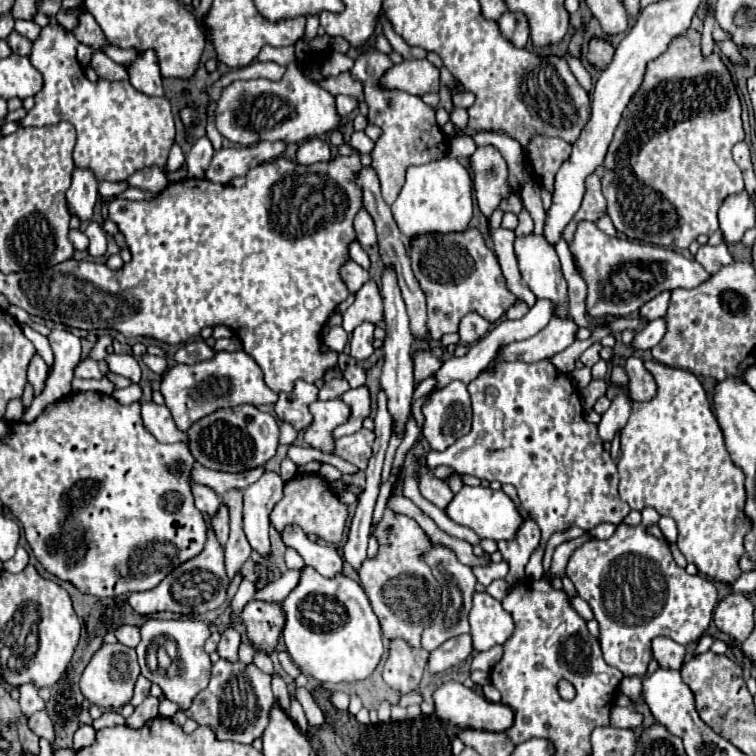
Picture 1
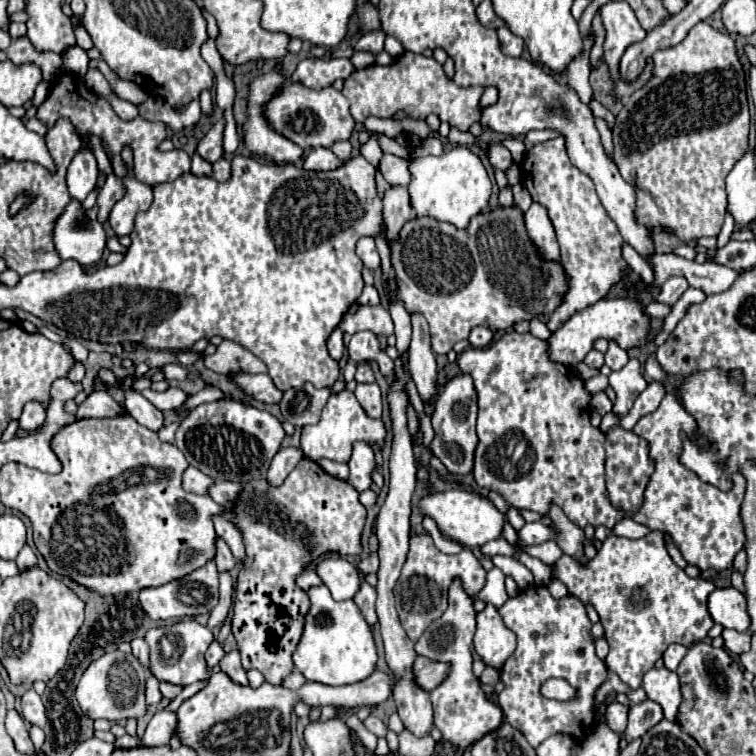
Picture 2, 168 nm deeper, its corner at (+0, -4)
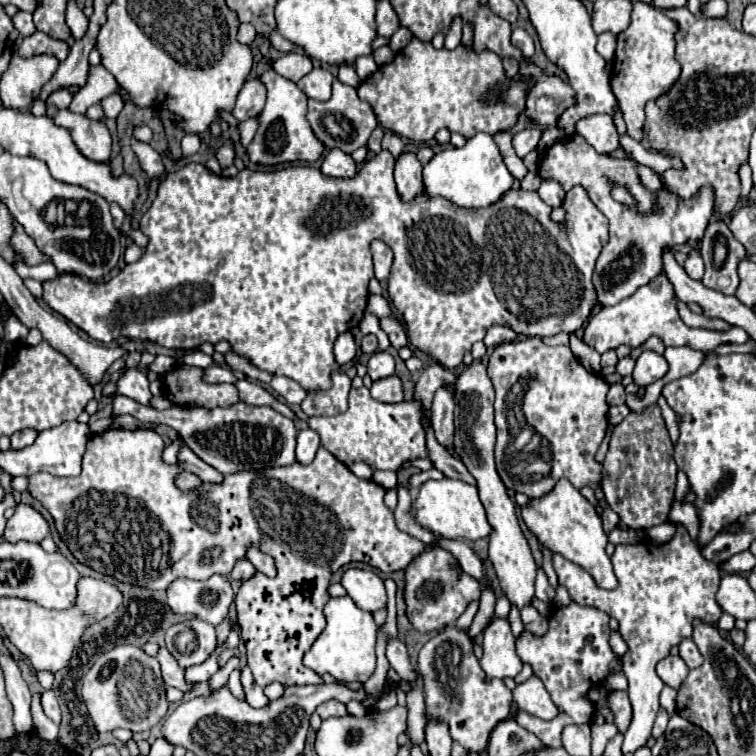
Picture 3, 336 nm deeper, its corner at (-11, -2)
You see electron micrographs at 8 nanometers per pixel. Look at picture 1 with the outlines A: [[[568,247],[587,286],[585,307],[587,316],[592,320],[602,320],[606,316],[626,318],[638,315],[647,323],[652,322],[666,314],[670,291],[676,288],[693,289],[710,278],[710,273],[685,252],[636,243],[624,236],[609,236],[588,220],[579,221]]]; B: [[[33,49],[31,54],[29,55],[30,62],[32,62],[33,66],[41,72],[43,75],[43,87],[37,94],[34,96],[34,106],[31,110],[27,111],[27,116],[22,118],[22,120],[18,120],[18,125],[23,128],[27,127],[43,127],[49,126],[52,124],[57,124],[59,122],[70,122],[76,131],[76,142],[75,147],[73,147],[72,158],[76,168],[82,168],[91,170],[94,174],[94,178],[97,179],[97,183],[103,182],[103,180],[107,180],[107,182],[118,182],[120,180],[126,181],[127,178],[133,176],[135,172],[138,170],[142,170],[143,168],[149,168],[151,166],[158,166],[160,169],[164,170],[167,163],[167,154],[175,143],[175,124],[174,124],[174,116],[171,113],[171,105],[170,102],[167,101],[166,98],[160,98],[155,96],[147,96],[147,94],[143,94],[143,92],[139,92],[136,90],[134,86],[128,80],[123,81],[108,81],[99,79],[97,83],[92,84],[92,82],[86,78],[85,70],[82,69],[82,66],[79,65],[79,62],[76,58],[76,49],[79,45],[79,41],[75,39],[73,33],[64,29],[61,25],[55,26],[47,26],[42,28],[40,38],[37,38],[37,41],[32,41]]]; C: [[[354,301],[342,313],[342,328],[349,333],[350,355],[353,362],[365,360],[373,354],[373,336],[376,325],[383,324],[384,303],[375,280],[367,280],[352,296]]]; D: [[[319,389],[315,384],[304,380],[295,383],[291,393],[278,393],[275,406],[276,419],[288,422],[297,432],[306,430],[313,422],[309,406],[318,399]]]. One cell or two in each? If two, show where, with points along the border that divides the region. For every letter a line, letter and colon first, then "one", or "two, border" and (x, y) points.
A: two, border (669, 291), (666, 290), (658, 293), (649, 299), (637, 311), (638, 314)
B: one
C: two, border (375, 325), (370, 321), (362, 321), (349, 334)
D: one

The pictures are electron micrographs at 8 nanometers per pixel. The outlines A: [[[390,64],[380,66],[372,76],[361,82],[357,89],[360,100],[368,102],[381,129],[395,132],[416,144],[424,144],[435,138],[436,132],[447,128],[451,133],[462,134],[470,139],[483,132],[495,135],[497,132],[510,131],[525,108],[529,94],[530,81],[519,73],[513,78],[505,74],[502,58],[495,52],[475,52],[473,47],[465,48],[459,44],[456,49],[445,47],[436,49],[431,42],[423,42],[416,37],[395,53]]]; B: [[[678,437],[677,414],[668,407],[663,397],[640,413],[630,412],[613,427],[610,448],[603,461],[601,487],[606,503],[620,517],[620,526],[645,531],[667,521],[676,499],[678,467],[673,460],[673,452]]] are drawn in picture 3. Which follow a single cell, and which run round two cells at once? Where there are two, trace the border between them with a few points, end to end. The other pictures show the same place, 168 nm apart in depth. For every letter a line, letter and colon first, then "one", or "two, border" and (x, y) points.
A: one
B: two, border (655, 404), (660, 410), (669, 439), (674, 445)

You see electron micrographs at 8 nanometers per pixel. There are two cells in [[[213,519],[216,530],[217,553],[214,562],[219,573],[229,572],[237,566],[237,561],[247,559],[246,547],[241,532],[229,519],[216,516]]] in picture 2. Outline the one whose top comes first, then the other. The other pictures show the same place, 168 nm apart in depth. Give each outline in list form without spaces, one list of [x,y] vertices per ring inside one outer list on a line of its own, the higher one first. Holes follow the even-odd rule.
[[[216,516],[212,519],[215,525],[216,537],[224,540],[236,560],[244,563],[247,555],[241,532],[237,530],[236,526],[229,519],[222,518],[221,516]]]
[[[216,537],[217,553],[214,562],[217,565],[219,573],[229,572],[237,566],[236,558],[231,553],[231,549],[221,538]]]

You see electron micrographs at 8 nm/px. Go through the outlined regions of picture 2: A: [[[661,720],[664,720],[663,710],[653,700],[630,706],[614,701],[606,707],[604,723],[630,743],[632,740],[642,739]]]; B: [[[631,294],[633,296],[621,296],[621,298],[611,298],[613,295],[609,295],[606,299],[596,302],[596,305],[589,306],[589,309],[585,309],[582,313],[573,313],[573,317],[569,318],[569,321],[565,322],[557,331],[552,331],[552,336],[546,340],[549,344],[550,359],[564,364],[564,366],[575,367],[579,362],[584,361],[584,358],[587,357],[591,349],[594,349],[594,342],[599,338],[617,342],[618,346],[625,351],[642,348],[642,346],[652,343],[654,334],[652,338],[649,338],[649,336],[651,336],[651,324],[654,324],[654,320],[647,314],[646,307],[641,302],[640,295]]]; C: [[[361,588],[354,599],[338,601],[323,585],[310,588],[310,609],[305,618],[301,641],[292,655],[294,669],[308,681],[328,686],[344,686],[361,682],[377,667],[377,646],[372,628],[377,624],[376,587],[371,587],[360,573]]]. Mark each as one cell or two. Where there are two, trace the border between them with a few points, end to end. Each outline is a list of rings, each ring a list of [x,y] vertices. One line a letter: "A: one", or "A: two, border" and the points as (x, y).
A: two, border (630, 706), (627, 709), (627, 725), (623, 734)
B: one
C: two, border (354, 599), (354, 603), (362, 617), (371, 628)

